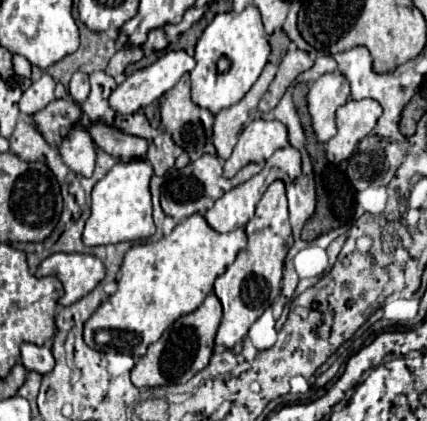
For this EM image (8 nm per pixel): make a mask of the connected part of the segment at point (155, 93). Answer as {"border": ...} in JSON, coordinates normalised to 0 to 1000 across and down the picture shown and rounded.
{"border":[[[417,119],[417,124],[393,124],[384,128],[379,138],[370,138],[361,152],[351,152],[347,162],[333,162],[333,166],[319,166],[314,176],[304,176],[253,233],[253,247],[258,257],[272,266],[272,271],[309,271],[347,247],[356,247],[361,238],[370,238],[384,219],[393,219],[422,185],[426,176],[436,171],[450,171],[459,157],[459,143],[450,133],[440,133],[431,119]]]}

